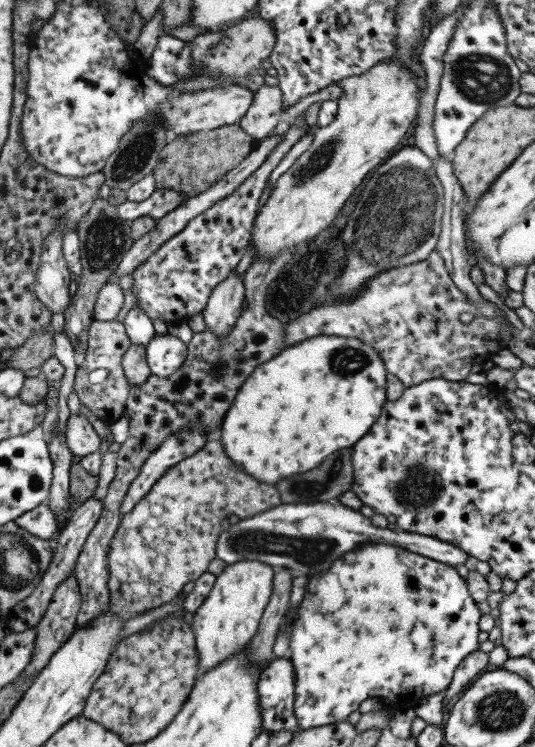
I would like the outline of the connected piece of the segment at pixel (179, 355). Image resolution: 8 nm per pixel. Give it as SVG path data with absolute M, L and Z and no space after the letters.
M155 333L144 349L150 374L159 378L171 376L186 357L186 344L169 333Z

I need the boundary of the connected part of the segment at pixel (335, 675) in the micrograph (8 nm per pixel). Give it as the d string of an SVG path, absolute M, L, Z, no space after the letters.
M371 541L359 543L355 548L345 553L342 558L330 564L327 570L320 570L315 574L308 575L308 583L303 598L297 604L296 619L293 621L292 629L288 636L289 651L291 651L291 656L288 659L293 665L296 678L293 712L297 719L297 724L303 730L326 724L341 723L346 720L353 710L357 710L363 700L373 696L389 700L396 697L399 705L404 702L404 705L407 704L414 707L422 698L430 694L443 692L452 681L453 671L461 660L467 654L479 649L480 644L477 642L477 634L479 632L477 621L479 616L480 610L467 590L465 579L457 574L454 567L419 556L395 545L385 545L381 542L372 543Z

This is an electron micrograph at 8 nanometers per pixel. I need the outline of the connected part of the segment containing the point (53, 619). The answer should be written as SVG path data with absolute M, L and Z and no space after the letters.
M73 570L73 573L69 574L65 580L62 580L56 586L45 612L36 624L36 637L33 642L34 649L32 657L30 658L28 665L22 670L19 677L22 679L28 679L29 677L35 678L35 674L47 664L51 654L69 639L75 629L74 624L79 607L80 594L78 593L77 579Z

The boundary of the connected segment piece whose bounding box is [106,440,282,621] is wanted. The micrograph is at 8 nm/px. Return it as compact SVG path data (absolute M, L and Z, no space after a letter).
M209 440L203 444L203 448L199 448L195 454L184 458L169 468L167 472L160 476L155 484L147 492L146 496L135 504L135 507L127 514L122 515L110 540L110 547L107 555L107 574L108 579L106 582L108 594L108 604L110 605L110 612L115 616L118 616L121 620L129 620L134 616L137 616L143 610L149 610L152 607L157 607L161 604L165 604L176 598L176 595L182 592L182 586L186 582L193 582L207 570L210 560L216 557L215 547L216 540L218 539L221 531L221 520L225 520L229 515L235 515L239 519L249 518L260 514L261 512L270 510L275 506L281 505L279 500L279 493L274 485L261 484L258 480L255 480L252 476L249 476L243 469L240 469L227 455L221 446L220 440Z

